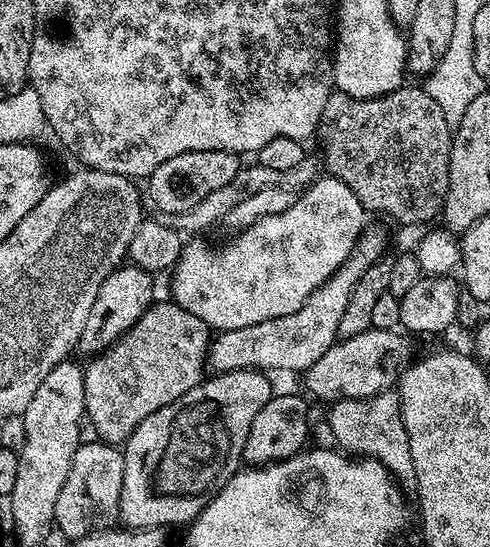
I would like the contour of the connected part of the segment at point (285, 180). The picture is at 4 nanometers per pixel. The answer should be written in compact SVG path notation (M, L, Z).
M305 156L302 164L298 164L298 168L289 168L287 172L278 172L275 168L266 168L259 164L253 164L253 166L244 164L234 176L234 180L230 180L230 184L222 184L222 188L210 192L210 196L206 196L206 200L198 200L198 204L194 204L194 208L186 208L186 212L177 214L160 214L158 221L180 231L181 235L200 236L205 233L203 230L208 230L211 226L218 225L219 222L223 223L228 214L234 212L234 208L238 208L238 204L242 204L242 200L246 200L246 196L254 196L254 192L262 192L262 188L274 188L275 186L297 192L303 191L316 181L321 170L321 163L317 159L315 162L312 156Z

